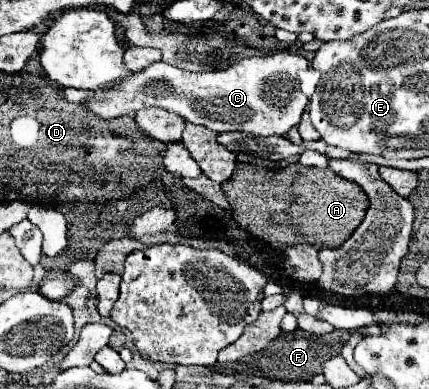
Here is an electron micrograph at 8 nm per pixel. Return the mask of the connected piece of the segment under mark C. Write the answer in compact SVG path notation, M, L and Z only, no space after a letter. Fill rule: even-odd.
M276 52L276 54L268 54L268 56L248 56L248 58L238 60L236 64L230 64L228 68L214 70L214 72L198 72L198 74L186 72L186 70L170 66L166 62L154 62L152 66L146 66L140 72L128 74L128 78L124 78L124 82L120 82L120 86L92 90L92 98L88 98L84 102L84 108L98 118L112 120L112 118L120 118L126 114L134 114L142 108L154 106L154 108L174 112L174 114L182 116L186 122L206 126L214 132L238 130L238 132L246 132L246 134L254 134L254 136L272 136L272 134L284 136L290 128L298 126L300 116L308 104L308 98L302 94L300 82L298 82L298 72L302 68L304 70L308 68L306 58L288 54L288 52Z

